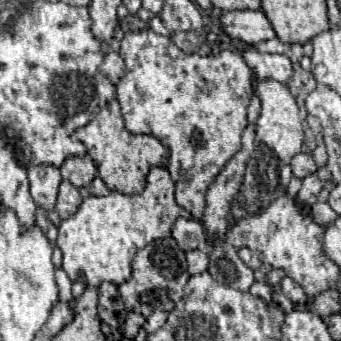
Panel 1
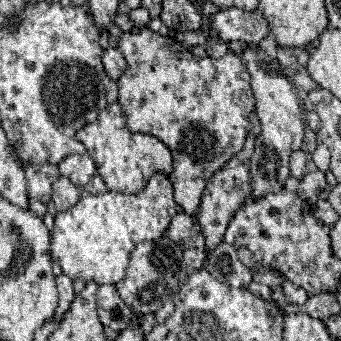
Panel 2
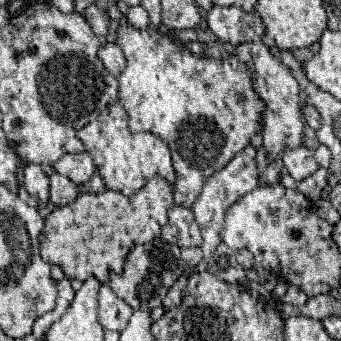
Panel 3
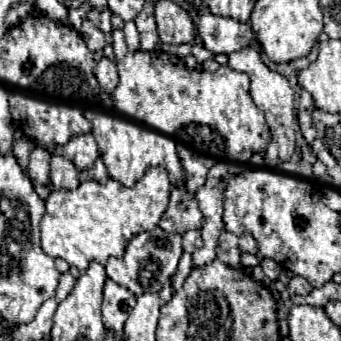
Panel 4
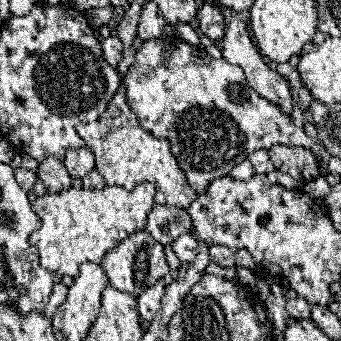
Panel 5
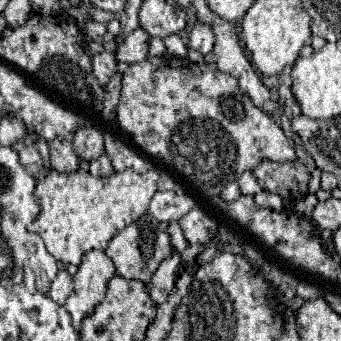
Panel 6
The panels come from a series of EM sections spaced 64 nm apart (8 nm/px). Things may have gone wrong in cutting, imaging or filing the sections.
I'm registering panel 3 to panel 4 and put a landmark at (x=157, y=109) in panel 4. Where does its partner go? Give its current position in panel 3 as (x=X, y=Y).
(x=162, y=93)

